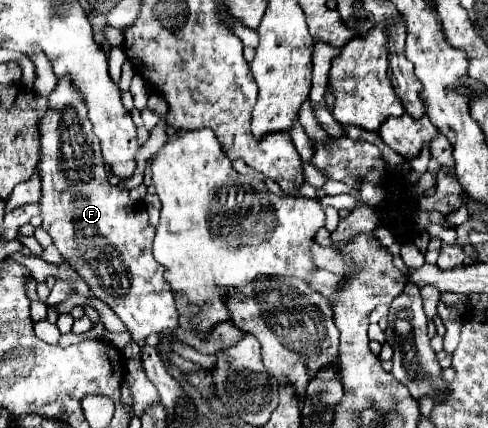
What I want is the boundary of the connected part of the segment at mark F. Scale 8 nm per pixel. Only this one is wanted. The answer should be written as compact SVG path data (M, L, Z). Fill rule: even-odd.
M70 78L58 80L48 98L48 112L40 124L40 172L42 172L42 200L40 216L42 228L52 236L54 246L66 262L92 286L92 292L106 302L116 316L126 324L134 342L142 348L146 338L154 332L172 332L178 326L178 312L174 294L164 280L164 268L152 256L154 228L148 222L148 212L142 202L134 202L128 190L108 184L108 170L102 160L100 142L92 132L88 110L82 94L70 86Z

